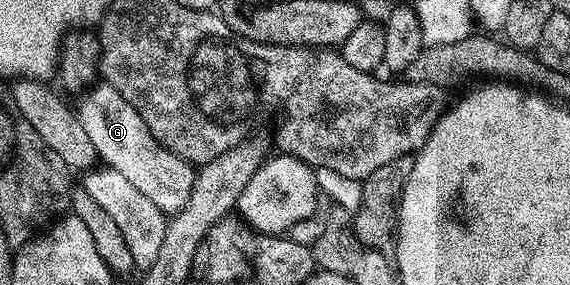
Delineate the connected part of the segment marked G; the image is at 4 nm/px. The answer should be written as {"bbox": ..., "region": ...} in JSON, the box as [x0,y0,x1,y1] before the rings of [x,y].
{"bbox":[76,81,195,216],"region":[[[101,81],[94,84],[76,108],[98,158],[110,169],[118,171],[133,187],[152,200],[165,215],[174,216],[186,207],[195,182],[194,166],[159,146],[136,108],[115,87]]]}

